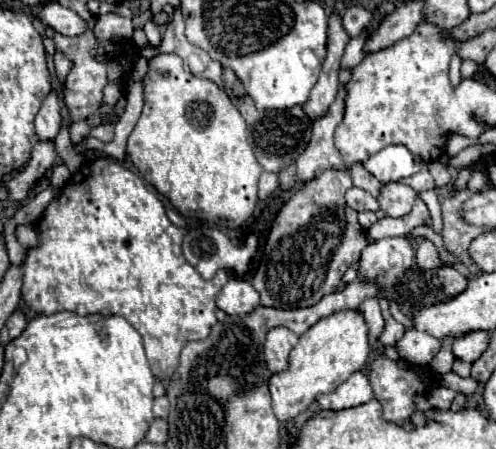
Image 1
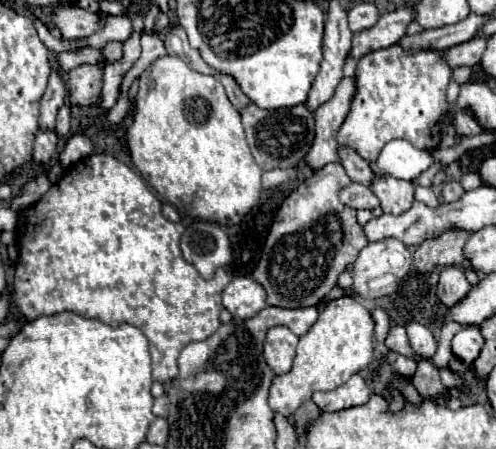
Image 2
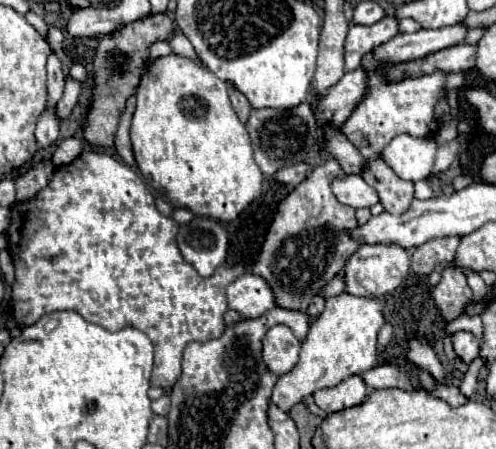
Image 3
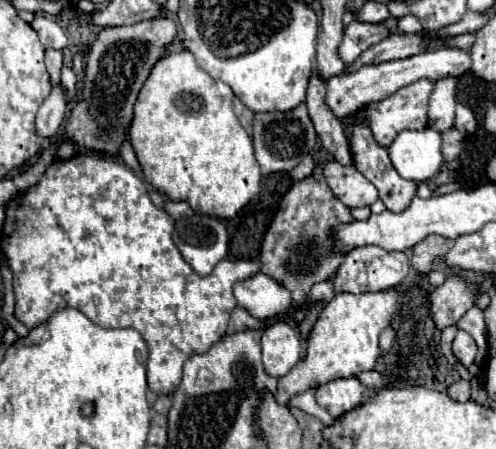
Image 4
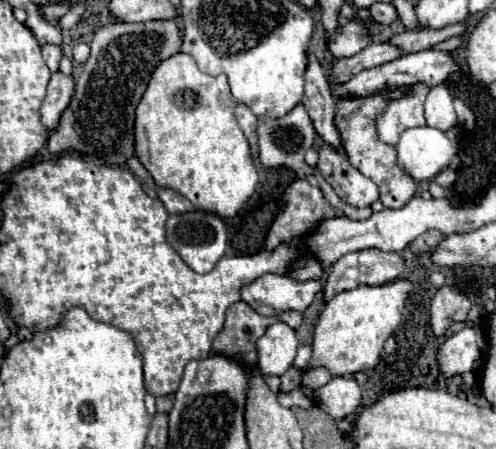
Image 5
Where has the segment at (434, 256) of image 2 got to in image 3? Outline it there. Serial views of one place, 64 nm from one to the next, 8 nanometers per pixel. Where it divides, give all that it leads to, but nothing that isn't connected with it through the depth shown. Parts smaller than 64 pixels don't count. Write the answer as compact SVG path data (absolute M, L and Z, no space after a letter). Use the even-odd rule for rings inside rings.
M446 236L446 238L428 240L426 244L422 244L422 246L418 246L414 250L414 254L412 254L412 270L416 274L430 274L436 264L454 262L458 246L460 246L458 236Z

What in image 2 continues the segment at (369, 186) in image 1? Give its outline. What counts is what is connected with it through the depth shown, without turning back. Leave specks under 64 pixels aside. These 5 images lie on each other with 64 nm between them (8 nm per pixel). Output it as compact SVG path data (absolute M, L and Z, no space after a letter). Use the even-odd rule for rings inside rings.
M340 148L340 158L342 158L342 166L344 166L344 170L346 170L346 174L350 176L352 182L358 182L358 184L364 184L364 186L372 184L374 174L372 174L368 162L362 160L354 150Z

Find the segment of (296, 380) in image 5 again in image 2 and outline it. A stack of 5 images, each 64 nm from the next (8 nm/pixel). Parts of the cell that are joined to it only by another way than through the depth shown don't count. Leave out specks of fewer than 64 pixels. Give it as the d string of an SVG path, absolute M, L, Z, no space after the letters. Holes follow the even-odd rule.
M340 296L336 300L330 300L316 324L304 336L300 336L292 370L272 380L270 408L290 418L304 402L312 398L314 392L334 390L344 384L352 374L366 370L372 362L374 352L372 336L374 320L360 302L356 302L352 296Z

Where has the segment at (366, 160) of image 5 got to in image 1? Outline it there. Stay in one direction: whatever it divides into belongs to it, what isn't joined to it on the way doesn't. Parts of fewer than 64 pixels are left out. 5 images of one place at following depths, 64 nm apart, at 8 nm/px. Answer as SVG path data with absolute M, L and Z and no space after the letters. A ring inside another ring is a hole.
M388 182L382 188L382 194L378 198L380 208L392 216L392 218L400 218L406 216L412 210L416 198L416 190L406 186L406 184L398 184L398 182Z

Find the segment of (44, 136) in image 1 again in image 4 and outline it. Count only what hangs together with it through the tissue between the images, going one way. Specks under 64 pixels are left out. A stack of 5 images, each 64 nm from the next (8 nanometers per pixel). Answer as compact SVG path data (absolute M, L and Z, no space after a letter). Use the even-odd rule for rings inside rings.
M46 50L46 68L50 74L50 82L52 86L60 84L60 70L62 70L62 52L58 50Z

